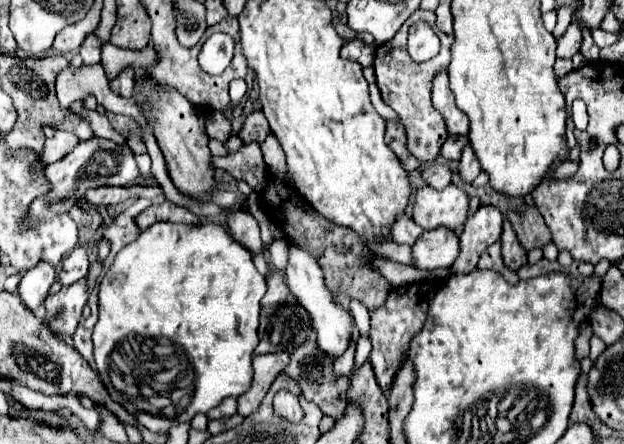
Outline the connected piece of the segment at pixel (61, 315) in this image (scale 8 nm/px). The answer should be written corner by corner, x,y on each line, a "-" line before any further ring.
86,278
62,288
56,294
50,294
46,298
46,310
48,310
48,328
64,334
72,334
80,322
82,308
88,302
88,284

